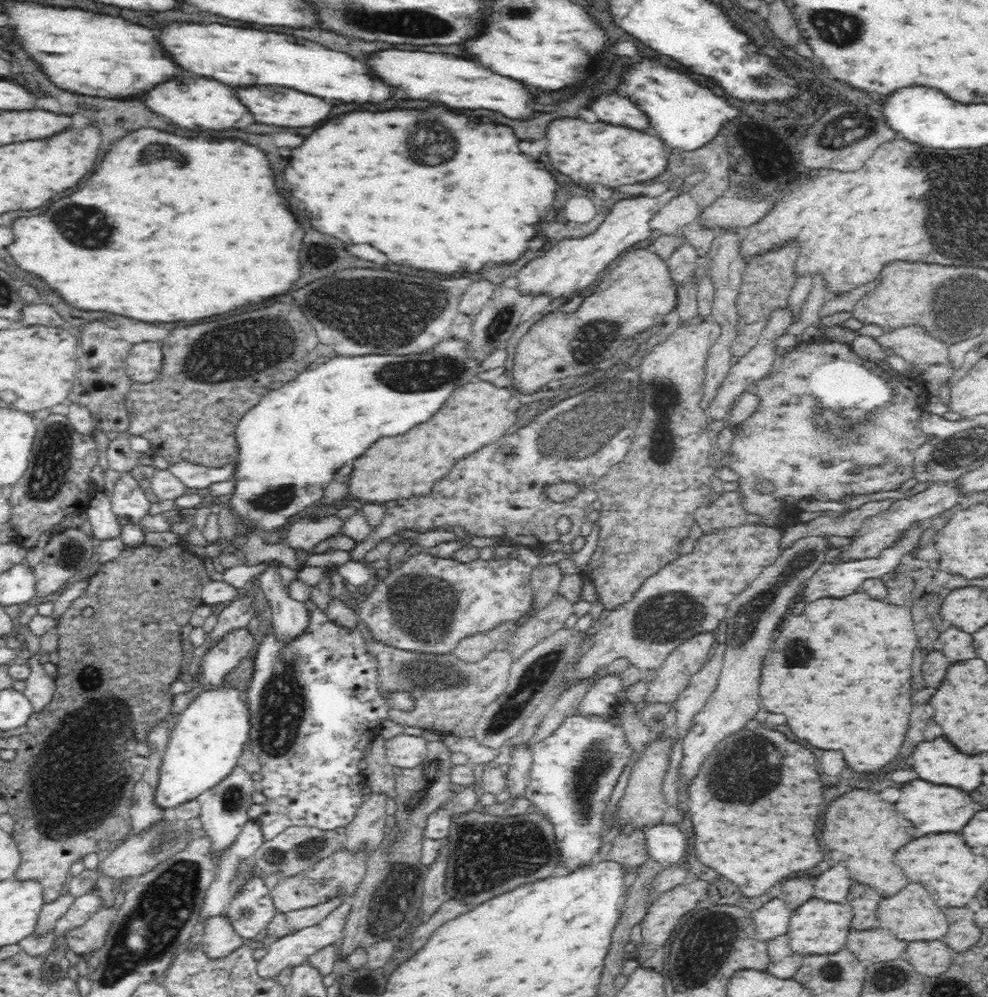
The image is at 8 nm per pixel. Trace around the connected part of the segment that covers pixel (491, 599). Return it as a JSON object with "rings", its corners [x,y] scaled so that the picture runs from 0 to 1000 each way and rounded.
{"rings":[[[425,554],[411,560],[410,563],[406,565],[405,569],[397,576],[394,576],[393,579],[389,580],[388,583],[380,583],[379,592],[376,596],[372,596],[370,602],[365,606],[363,620],[366,620],[382,643],[387,643],[393,648],[417,654],[452,655],[460,651],[462,645],[466,644],[466,641],[472,640],[478,635],[493,633],[511,624],[530,624],[532,618],[536,618],[538,614],[543,614],[545,610],[540,608],[540,592],[538,591],[537,574],[538,570],[536,568],[533,568],[525,561],[518,561],[516,559],[512,559],[511,561],[500,560],[496,563],[484,560],[474,566],[464,566],[452,560],[445,560]]]}

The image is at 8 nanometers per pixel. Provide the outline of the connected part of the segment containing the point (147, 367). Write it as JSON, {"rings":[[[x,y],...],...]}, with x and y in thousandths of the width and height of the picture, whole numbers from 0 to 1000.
{"rings":[[[163,342],[135,345],[128,359],[128,371],[134,382],[152,383],[164,371],[167,352]]]}

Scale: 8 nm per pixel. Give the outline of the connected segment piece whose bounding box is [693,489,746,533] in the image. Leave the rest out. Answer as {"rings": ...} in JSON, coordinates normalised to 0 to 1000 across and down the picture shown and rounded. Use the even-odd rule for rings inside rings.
{"rings":[[[741,491],[738,496],[727,498],[718,509],[711,509],[704,512],[701,517],[711,528],[713,535],[720,533],[727,533],[732,530],[739,530],[739,528],[751,528],[753,522],[754,512],[751,514],[748,496],[745,491]]]}

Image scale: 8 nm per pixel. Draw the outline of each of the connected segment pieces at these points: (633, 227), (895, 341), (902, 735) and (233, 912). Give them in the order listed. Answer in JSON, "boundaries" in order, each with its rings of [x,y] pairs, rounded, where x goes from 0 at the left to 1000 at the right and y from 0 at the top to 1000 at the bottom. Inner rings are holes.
{"boundaries":[[[[690,186],[677,187],[671,195],[665,198],[646,196],[638,197],[634,201],[626,201],[626,203],[619,207],[619,211],[613,215],[612,221],[599,235],[594,235],[586,239],[569,239],[569,241],[565,241],[557,251],[553,251],[549,257],[540,259],[540,261],[526,273],[524,288],[526,288],[528,292],[538,292],[540,295],[547,295],[547,293],[557,295],[557,293],[561,293],[563,297],[569,297],[569,295],[575,295],[575,293],[579,293],[579,291],[583,291],[583,289],[595,287],[599,281],[603,281],[603,275],[605,275],[611,267],[615,267],[621,259],[628,259],[629,253],[634,253],[636,248],[641,249],[644,243],[658,239],[658,235],[660,235],[661,231],[659,227],[660,219],[663,219],[664,215],[666,215],[676,203],[684,201],[686,197],[690,197],[690,193],[692,193]]],[[[927,324],[908,330],[898,330],[897,335],[891,337],[891,344],[896,349],[903,349],[919,363],[941,366],[960,363],[960,348],[949,338],[939,335],[939,328]]],[[[871,593],[856,598],[856,600],[834,600],[824,604],[816,604],[812,614],[802,616],[794,622],[791,631],[781,644],[775,658],[771,660],[772,667],[769,669],[767,702],[769,706],[773,706],[773,710],[777,714],[794,716],[798,728],[802,730],[802,734],[806,734],[808,740],[818,742],[822,748],[826,748],[830,752],[842,752],[842,754],[850,752],[850,754],[856,756],[856,762],[858,762],[860,770],[864,770],[870,776],[887,776],[909,758],[909,754],[911,754],[911,750],[917,742],[917,736],[921,732],[921,718],[923,718],[923,688],[921,688],[923,676],[921,676],[921,668],[923,668],[925,650],[927,650],[927,634],[925,634],[925,624],[921,622],[919,610],[903,608],[903,605],[899,603],[883,602]]],[[[263,881],[255,883],[241,899],[235,900],[229,912],[239,934],[251,942],[258,942],[271,931],[279,917],[272,893]]]]}

